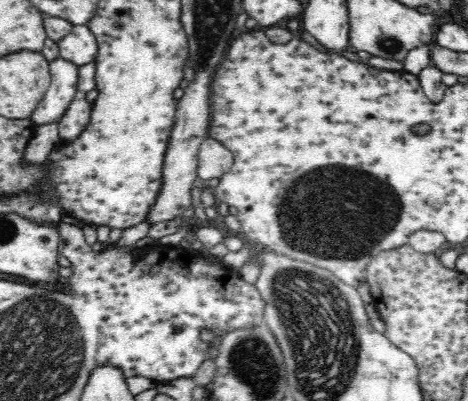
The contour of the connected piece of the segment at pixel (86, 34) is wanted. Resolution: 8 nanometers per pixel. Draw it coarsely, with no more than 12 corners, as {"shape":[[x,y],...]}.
{"shape":[[87,25],[73,26],[59,41],[60,58],[76,67],[97,58]]}

